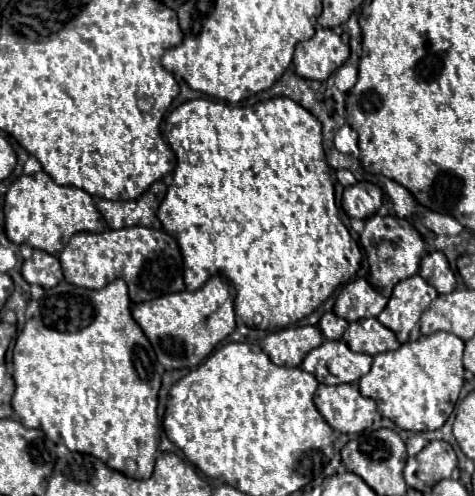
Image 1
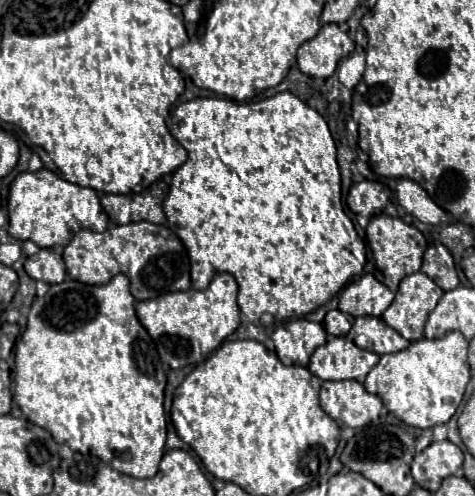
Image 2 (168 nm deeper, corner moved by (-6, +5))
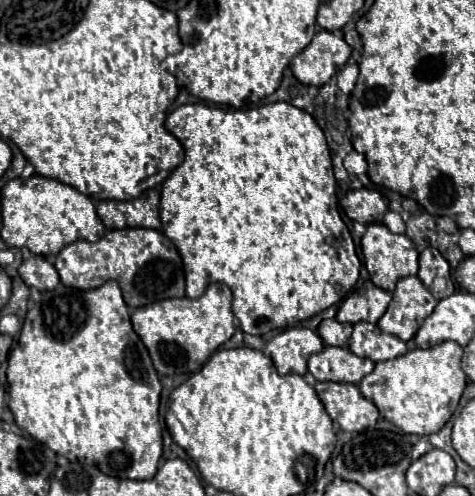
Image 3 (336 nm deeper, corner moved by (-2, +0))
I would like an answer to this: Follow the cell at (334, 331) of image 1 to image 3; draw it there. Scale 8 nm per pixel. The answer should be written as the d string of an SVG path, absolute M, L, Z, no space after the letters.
M323 320L317 328L319 336L327 346L347 346L351 330L353 330L351 324L341 324L337 320Z

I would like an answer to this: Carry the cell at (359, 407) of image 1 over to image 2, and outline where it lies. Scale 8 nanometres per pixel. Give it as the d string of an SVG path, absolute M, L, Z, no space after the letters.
M325 381L319 401L323 411L347 427L365 427L379 419L381 399L365 391L359 381Z

